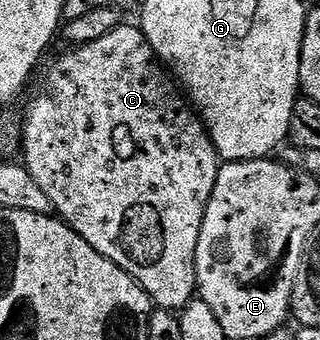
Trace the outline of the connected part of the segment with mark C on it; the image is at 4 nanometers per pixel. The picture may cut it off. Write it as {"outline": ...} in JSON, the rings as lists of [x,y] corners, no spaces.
{"outline":[[[124,24],[112,28],[110,32],[103,34],[103,38],[89,44],[70,47],[66,56],[61,56],[54,62],[53,69],[49,72],[49,93],[39,97],[30,106],[29,113],[24,113],[23,116],[23,163],[31,178],[39,182],[39,190],[43,190],[43,194],[47,194],[47,198],[53,203],[53,212],[60,219],[76,230],[92,248],[99,250],[99,254],[131,274],[131,278],[137,280],[137,285],[146,292],[157,308],[180,310],[194,299],[197,292],[199,234],[209,199],[215,190],[219,157],[216,146],[205,131],[205,125],[201,123],[196,111],[183,99],[178,85],[167,75],[161,61],[153,53],[153,47],[147,42],[145,33],[140,27],[133,25],[132,28],[131,25]]]}

